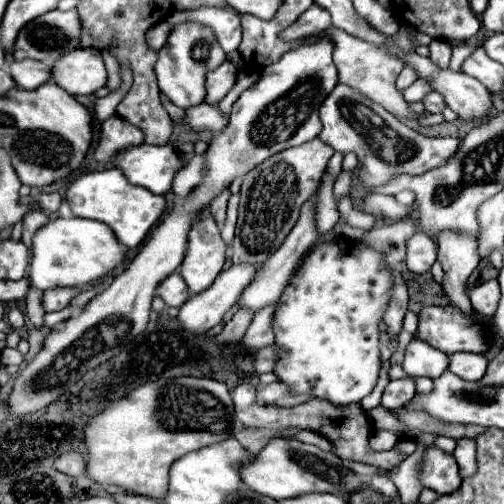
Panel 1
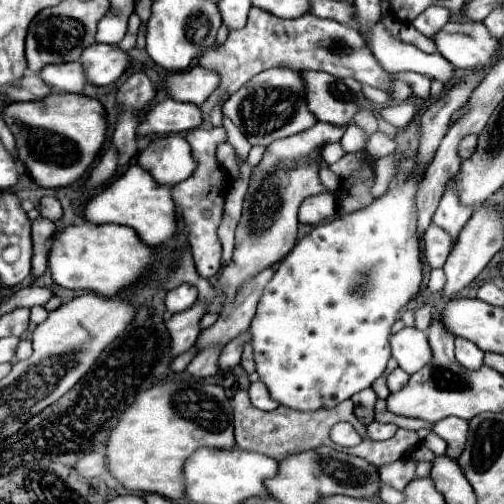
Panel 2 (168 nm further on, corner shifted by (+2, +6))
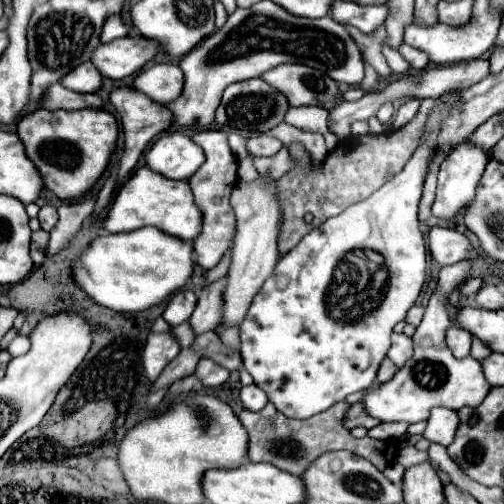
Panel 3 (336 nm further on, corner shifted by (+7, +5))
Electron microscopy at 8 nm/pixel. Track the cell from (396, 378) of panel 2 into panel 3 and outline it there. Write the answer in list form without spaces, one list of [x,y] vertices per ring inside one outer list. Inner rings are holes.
[[[386,357],[386,359],[382,361],[382,365],[380,365],[380,371],[378,371],[378,383],[390,381],[390,379],[396,375],[396,371],[398,371],[398,367]]]

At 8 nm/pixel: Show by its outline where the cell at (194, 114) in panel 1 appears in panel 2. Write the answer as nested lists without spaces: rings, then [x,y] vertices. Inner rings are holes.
[[[165,98],[157,102],[137,124],[137,136],[149,134],[169,134],[169,132],[185,132],[201,126],[203,116],[195,104],[175,102],[173,98]]]

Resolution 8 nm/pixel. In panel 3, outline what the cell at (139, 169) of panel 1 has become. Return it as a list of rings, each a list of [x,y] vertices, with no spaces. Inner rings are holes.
[[[182,133],[160,137],[144,155],[146,167],[168,179],[188,179],[204,163],[202,149]]]

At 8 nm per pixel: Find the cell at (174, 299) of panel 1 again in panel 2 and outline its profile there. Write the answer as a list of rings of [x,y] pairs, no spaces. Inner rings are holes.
[[[181,284],[179,288],[169,290],[167,298],[165,298],[165,306],[171,314],[191,308],[195,302],[197,302],[197,288],[189,286],[189,284]]]

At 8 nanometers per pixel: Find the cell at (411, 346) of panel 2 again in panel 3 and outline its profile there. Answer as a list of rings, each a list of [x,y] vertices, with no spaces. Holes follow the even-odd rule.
[[[394,333],[392,335],[392,347],[388,351],[388,357],[394,361],[394,365],[404,367],[404,363],[412,357],[412,353],[414,353],[412,339],[404,333]]]

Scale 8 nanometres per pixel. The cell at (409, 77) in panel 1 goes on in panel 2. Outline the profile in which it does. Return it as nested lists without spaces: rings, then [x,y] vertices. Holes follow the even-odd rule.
[[[395,82],[393,84],[393,90],[391,90],[391,98],[395,100],[395,102],[403,102],[403,100],[407,100],[411,96],[411,90],[409,90],[409,86],[405,84],[405,82]]]

